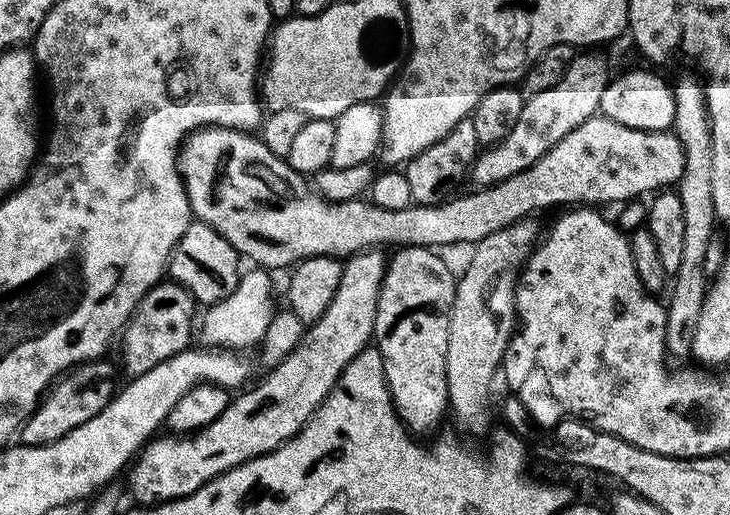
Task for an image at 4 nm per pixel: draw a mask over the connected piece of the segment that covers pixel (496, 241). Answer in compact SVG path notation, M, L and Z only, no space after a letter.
M525 218L511 224L501 231L487 235L473 247L473 252L466 270L459 275L456 284L455 298L449 316L448 350L445 371L447 373L447 394L451 415L457 420L457 428L464 434L480 436L488 428L487 414L488 396L492 388L492 380L498 374L503 363L504 352L516 329L516 285L517 270L527 260L535 242L538 230L534 220Z

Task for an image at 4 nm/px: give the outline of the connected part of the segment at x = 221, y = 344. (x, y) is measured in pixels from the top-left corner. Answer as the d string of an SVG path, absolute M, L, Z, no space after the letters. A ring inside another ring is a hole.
M245 271L236 283L230 295L207 309L204 316L204 340L205 345L216 350L248 350L251 344L259 345L266 334L267 324L270 322L274 306L272 306L272 280L267 271Z

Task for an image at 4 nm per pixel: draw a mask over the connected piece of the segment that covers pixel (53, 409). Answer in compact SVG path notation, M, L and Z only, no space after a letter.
M89 362L69 368L51 385L50 391L39 401L38 407L24 422L18 436L26 444L53 444L64 427L75 426L97 416L112 399L112 368L105 362Z

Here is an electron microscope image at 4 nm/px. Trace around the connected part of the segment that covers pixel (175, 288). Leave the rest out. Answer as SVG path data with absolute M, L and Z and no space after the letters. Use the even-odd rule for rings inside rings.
M161 282L154 285L138 302L128 323L124 325L122 341L124 340L124 368L128 371L127 375L134 377L146 374L146 370L154 370L158 362L166 362L179 352L185 351L193 343L192 315L195 314L196 308L198 308L197 301L193 300L191 294L181 284Z

